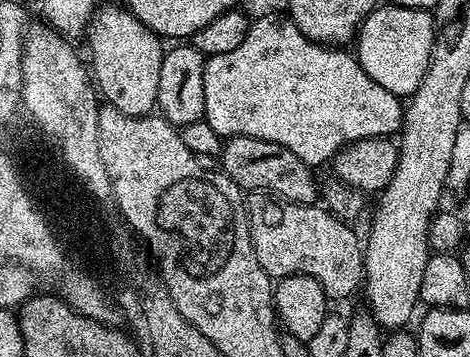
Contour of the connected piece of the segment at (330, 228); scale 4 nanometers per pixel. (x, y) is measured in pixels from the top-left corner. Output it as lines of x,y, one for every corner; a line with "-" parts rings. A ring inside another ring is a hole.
256,192
247,199
248,227
252,237
252,247
258,264
272,280
289,278
291,274
305,274
318,284
322,284
329,299
348,298
355,290
361,289
364,280
364,248
362,238
351,230
352,226
343,218
338,218
320,204
286,202
263,192

